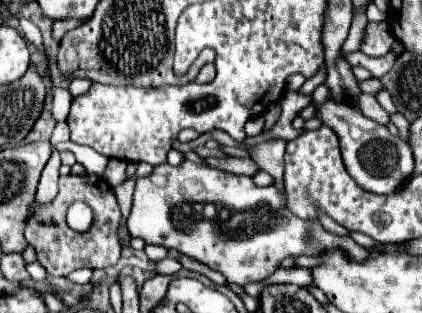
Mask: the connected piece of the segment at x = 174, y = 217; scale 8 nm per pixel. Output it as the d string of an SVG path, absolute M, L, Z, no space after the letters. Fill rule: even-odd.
M181 162L179 166L159 164L145 178L137 178L133 208L127 218L127 230L131 236L143 238L145 244L165 246L167 250L179 250L185 256L195 258L201 264L221 272L229 282L245 286L245 282L261 282L271 276L285 258L289 256L323 256L331 250L341 250L347 260L363 262L375 256L375 252L359 246L349 236L337 236L327 232L317 220L301 220L295 214L287 212L287 196L281 194L275 186L255 186L249 176L235 176L223 170L215 170L209 166L199 166L193 162ZM249 214L249 226L245 230L237 230L235 216Z

